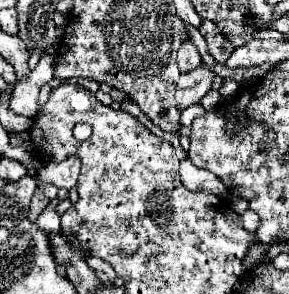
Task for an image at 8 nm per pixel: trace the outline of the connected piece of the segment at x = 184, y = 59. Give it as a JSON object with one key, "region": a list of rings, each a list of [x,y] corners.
{"region":[[[185,41],[177,53],[177,65],[181,73],[189,73],[193,71],[193,67],[197,67],[197,63],[201,63],[201,57],[197,53],[197,47],[191,41]]]}

